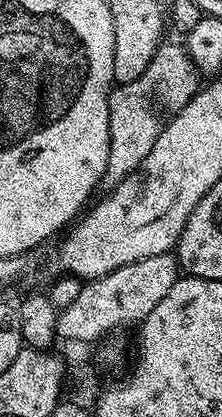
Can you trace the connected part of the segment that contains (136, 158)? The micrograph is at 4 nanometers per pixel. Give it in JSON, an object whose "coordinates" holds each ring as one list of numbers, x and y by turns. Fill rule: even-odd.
{"coordinates":[[160,44,149,59,149,67,133,83,116,84,109,99,109,159,105,163,102,184,114,187,121,183,153,151,157,135,195,97,201,88,201,74,182,44]]}

